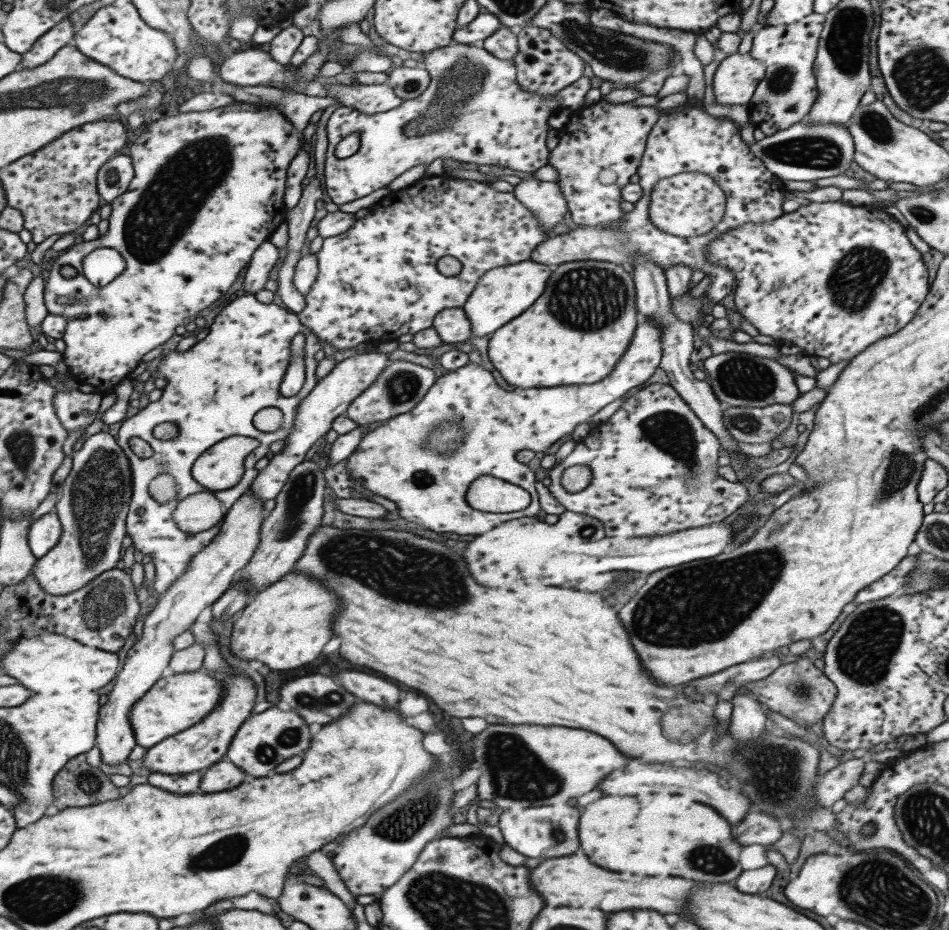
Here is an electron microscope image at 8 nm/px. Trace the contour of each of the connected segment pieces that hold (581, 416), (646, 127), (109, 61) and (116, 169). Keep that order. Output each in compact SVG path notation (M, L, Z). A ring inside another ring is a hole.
M645 319L636 324L626 351L619 357L619 362L607 377L593 384L579 385L579 388L571 386L527 388L527 390L515 388L507 392L497 386L492 375L481 365L464 365L437 378L410 411L387 419L383 426L363 435L355 450L348 456L347 472L354 482L357 480L361 482L364 491L395 503L399 509L397 515L403 520L419 524L431 532L453 532L474 537L490 531L506 520L535 517L540 505L533 487L533 471L527 465L517 462L515 454L523 449L532 450L534 453L541 452L561 437L571 434L575 426L585 422L597 410L651 378L659 365L661 353L660 326L651 319ZM484 474L524 488L530 494L527 508L508 513L479 512L471 509L465 501L466 490L475 478Z
M602 99L570 115L556 147L549 151L548 165L557 171L555 182L575 224L599 227L622 220L622 186L636 173L646 136L659 115L653 106L637 107L630 102L613 105Z
M130 2L121 7L112 3L98 8L72 37L76 49L87 58L108 66L119 76L142 83L171 73L171 65L178 55L171 37L147 27Z
M115 155L96 172L96 189L101 200L110 203L127 190L134 175L129 155Z

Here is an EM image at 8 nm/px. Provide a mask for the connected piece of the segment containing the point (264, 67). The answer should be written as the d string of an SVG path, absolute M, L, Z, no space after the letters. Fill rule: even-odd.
M256 48L233 51L219 66L223 82L237 86L264 85L280 77L284 65L276 63L268 52Z

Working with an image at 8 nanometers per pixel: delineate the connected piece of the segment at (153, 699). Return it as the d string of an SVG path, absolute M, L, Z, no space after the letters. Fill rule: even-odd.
M182 672L167 677L161 677L158 682L140 698L137 699L131 708L128 716L133 731L135 744L141 748L151 748L168 736L181 732L192 724L197 724L205 714L213 710L222 695L220 680L213 677L193 672Z

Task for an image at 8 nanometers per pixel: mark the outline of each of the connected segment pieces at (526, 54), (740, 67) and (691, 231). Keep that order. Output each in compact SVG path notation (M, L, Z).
M526 25L516 35L516 45L518 51L511 61L516 70L516 83L523 90L535 94L555 94L581 78L584 61L558 38L551 36L549 31Z
M735 52L717 65L708 85L719 104L747 105L763 75L764 66L758 60Z
M682 172L662 178L654 184L650 194L648 219L655 228L673 236L703 236L722 219L725 199L724 192L709 175Z

